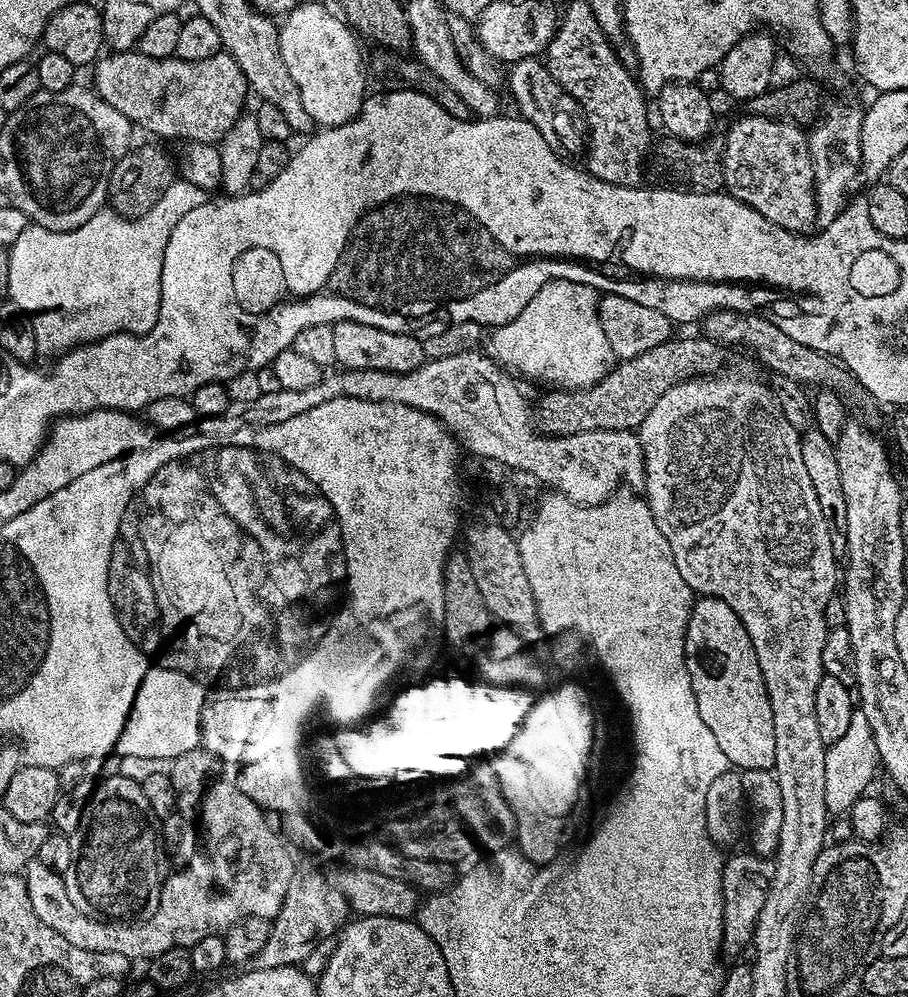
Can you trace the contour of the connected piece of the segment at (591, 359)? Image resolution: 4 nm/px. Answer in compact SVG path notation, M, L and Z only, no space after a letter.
M551 280L542 286L542 290L538 290L538 294L534 294L534 298L530 298L530 302L526 302L526 310L522 310L514 322L506 322L502 327L493 328L487 333L486 355L509 373L537 380L553 389L589 388L607 375L614 360L610 342L606 342L606 334L602 334L596 313L597 303L598 293L595 288L569 280Z

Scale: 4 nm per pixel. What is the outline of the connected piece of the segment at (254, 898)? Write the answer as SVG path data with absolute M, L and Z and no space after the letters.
M231 779L220 780L217 784L209 783L202 796L198 831L200 846L196 856L184 868L173 871L162 886L162 894L158 902L158 910L147 920L139 922L113 922L90 918L80 912L70 902L70 894L66 894L64 877L54 870L46 870L42 862L36 859L28 863L22 875L26 882L26 890L30 894L30 906L34 906L34 914L50 926L57 934L62 934L66 942L78 946L78 950L98 950L102 954L123 954L129 962L153 960L158 954L166 954L171 948L191 948L194 942L202 942L202 938L222 934L234 922L242 918L266 918L275 920L278 910L282 910L282 902L286 898L286 890L294 875L292 856L289 845L268 825L269 817L263 808L259 808Z

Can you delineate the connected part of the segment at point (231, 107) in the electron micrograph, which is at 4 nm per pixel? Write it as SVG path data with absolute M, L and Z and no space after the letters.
M138 50L112 52L101 55L92 70L90 84L96 95L110 102L110 106L114 106L125 118L132 121L137 129L145 128L156 136L165 136L168 140L180 140L179 142L219 145L226 130L230 130L230 126L234 126L234 122L245 111L244 99L250 96L250 85L238 62L234 62L231 54L223 50L210 58L202 58L202 62L186 62L171 56L150 58Z

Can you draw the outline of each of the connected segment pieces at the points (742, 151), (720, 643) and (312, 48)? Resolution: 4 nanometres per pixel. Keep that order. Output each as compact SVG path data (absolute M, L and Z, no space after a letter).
M740 114L729 126L724 137L724 188L729 196L748 204L770 222L791 232L808 234L817 227L816 179L812 169L812 155L808 153L808 138L801 125L787 119L771 120L765 116Z
M700 596L693 603L684 635L684 661L686 670L690 670L690 686L694 686L698 714L702 722L706 722L710 734L714 734L718 750L726 754L729 765L736 770L774 769L774 714L770 710L766 682L762 678L750 634L746 634L746 626L742 626L738 614L734 614L726 602L713 596Z
M301 2L279 25L282 62L286 62L286 70L290 70L294 86L298 86L306 114L310 114L313 125L320 128L342 126L353 120L366 95L366 60L360 57L361 41L356 32L333 12L324 4Z

